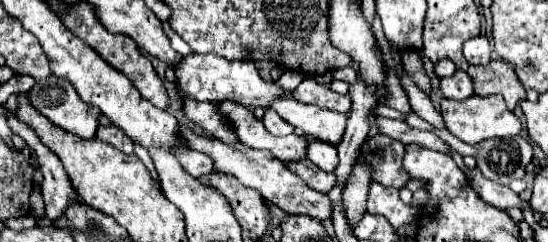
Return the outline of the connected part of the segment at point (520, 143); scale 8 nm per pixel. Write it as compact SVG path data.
M381 104L373 110L373 113L376 116L379 115L402 120L414 129L434 132L438 138L442 138L446 144L450 144L450 146L452 146L454 150L458 150L462 156L474 156L476 162L478 162L476 168L478 168L488 180L498 182L498 184L504 184L504 186L508 186L508 184L510 184L512 180L516 180L516 178L524 178L524 174L526 174L526 166L528 166L530 160L532 160L532 146L530 146L530 142L528 142L526 138L522 138L522 136L512 136L512 138L492 138L492 140L484 140L484 142L480 142L480 144L476 144L476 146L468 146L468 144L464 144L462 140L452 138L452 134L450 134L446 128L441 130L434 128L431 124L420 118L415 112L403 116L397 110Z

